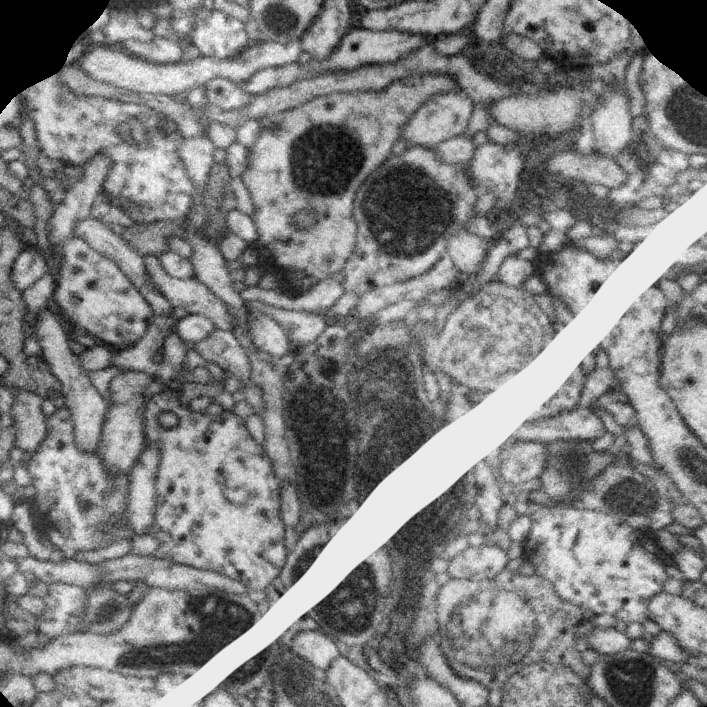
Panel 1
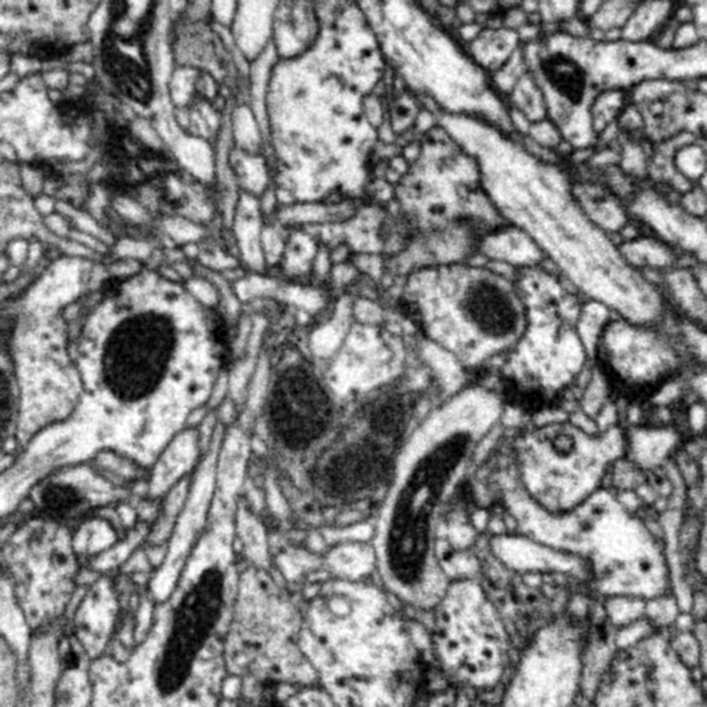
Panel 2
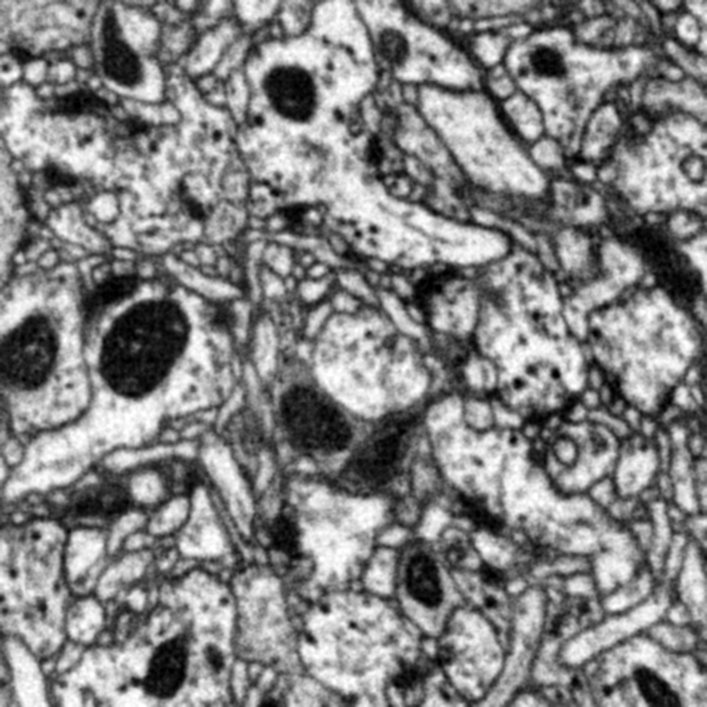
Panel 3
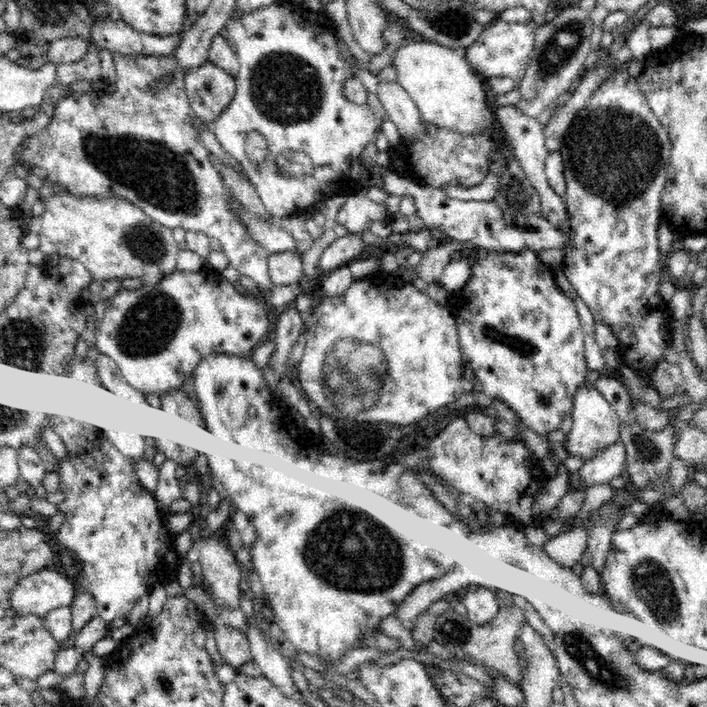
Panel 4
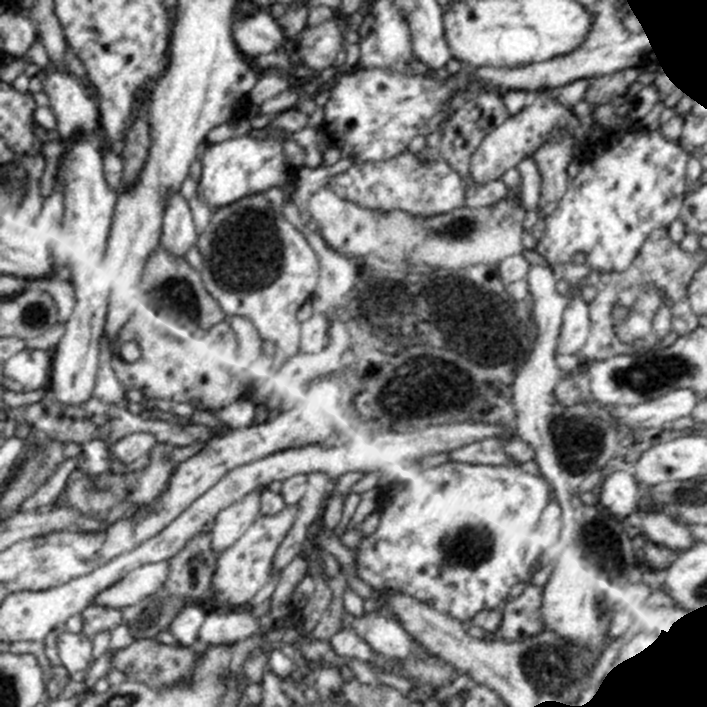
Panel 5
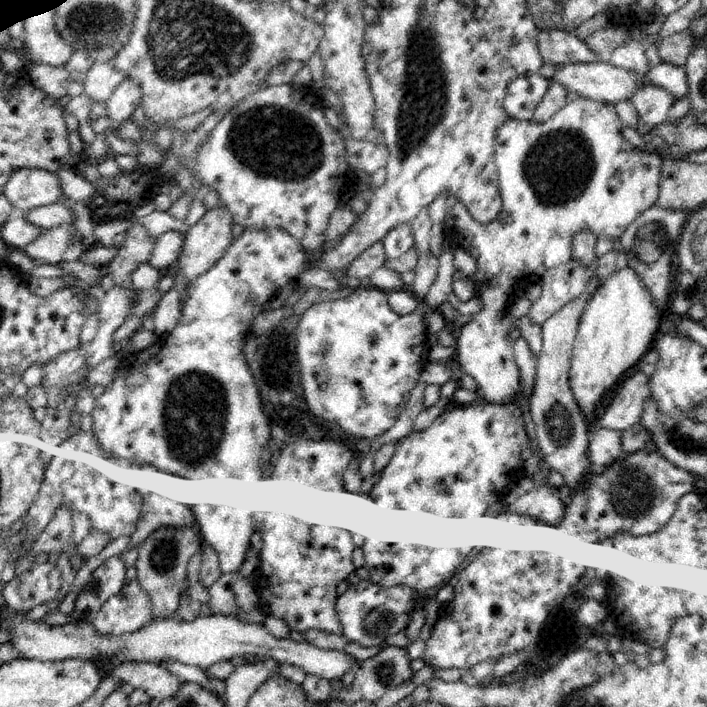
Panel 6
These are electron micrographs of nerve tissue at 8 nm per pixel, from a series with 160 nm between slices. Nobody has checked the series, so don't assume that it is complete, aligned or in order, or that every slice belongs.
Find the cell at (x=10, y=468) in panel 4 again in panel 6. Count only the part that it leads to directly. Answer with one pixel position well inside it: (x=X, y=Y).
(x=101, y=81)

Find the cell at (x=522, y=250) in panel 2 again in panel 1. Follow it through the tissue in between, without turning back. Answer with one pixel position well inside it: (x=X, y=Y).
(x=441, y=117)

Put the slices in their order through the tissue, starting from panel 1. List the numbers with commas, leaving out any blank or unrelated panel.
1, 5, 2, 3, 6, 4

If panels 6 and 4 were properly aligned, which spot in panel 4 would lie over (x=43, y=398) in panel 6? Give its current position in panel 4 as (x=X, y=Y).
(x=254, y=667)

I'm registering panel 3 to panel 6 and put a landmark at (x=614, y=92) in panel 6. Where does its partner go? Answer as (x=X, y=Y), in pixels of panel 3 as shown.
(x=246, y=14)

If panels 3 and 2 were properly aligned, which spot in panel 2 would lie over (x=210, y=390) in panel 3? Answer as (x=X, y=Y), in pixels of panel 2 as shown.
(x=210, y=390)

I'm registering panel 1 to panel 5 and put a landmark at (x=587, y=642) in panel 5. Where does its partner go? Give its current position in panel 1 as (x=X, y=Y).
(x=147, y=653)

